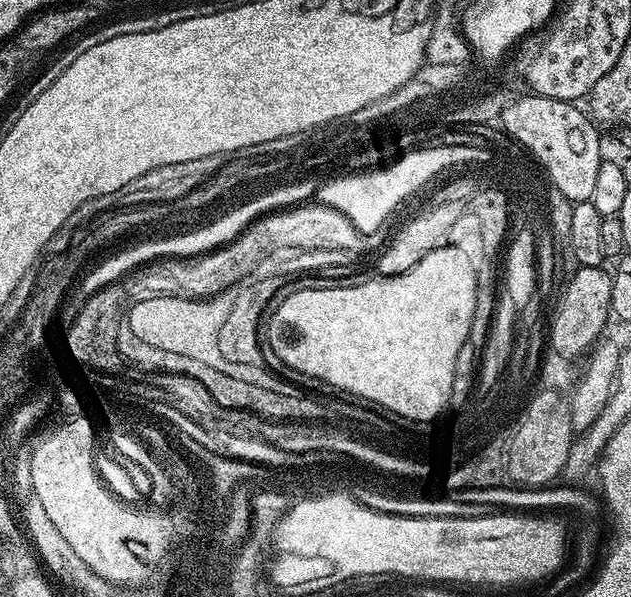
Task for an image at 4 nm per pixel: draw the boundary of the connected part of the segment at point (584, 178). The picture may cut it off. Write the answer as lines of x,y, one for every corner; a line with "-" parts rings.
525,95
506,107
498,120
503,132
511,140
513,137
518,144
525,145
523,148
539,162
553,186
571,203
592,200
594,183
598,180
598,167
602,160
601,130
597,122
585,110
584,114
580,107
571,101

